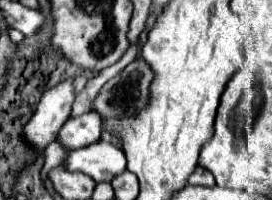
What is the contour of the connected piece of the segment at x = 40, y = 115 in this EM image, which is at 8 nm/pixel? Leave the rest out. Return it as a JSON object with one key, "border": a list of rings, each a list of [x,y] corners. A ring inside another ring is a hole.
{"border":[[[69,76],[53,88],[45,90],[33,118],[25,128],[25,138],[37,148],[45,148],[49,142],[53,142],[55,134],[63,126],[63,120],[67,120],[71,114],[73,100],[75,88],[73,78]]]}

